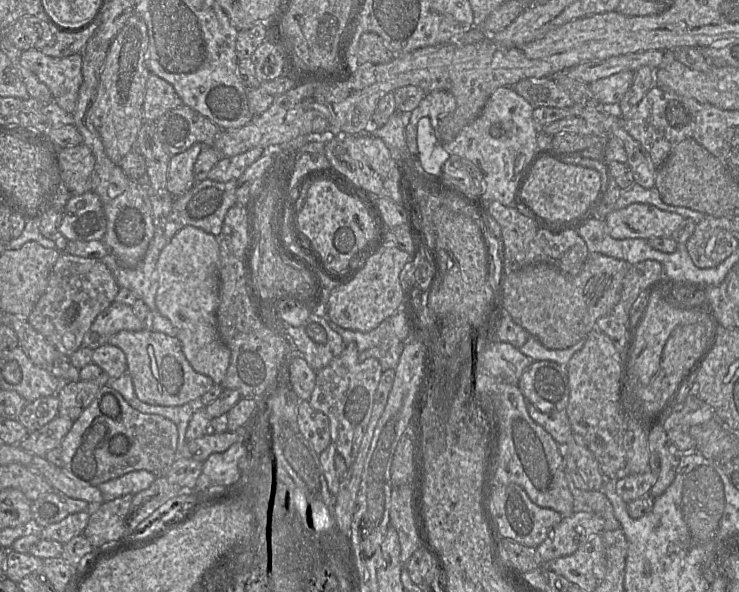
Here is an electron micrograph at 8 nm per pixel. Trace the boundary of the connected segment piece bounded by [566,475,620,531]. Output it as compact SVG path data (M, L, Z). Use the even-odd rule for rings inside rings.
M568 475L566 478L574 499L574 513L589 512L599 515L604 520L604 531L620 529L620 522L615 517L613 506L602 490L580 490L573 486Z

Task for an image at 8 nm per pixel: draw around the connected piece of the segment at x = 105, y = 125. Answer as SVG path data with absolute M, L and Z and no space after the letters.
M134 13L112 41L101 72L97 98L92 108L92 123L101 137L107 156L117 165L132 150L138 133L146 122L143 103L147 80L151 74L146 66L148 46L147 25Z

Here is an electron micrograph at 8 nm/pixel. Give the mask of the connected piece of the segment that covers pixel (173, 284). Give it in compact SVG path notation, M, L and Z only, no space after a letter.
M185 226L163 247L157 264L156 305L176 330L185 358L192 368L221 384L230 361L230 350L222 341L217 324L220 292L218 238L194 227Z

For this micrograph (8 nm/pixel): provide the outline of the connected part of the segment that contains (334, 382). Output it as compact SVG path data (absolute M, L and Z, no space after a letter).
M345 344L342 353L325 368L317 371L316 383L309 399L315 410L325 414L330 422L331 442L341 455L347 469L353 464L372 414L374 395L382 367L375 358L359 361L355 344Z

